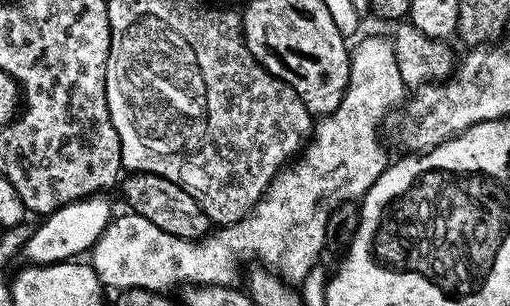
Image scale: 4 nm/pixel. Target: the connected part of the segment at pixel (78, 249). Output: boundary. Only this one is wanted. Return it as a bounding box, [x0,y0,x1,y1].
[23,194,115,265]

